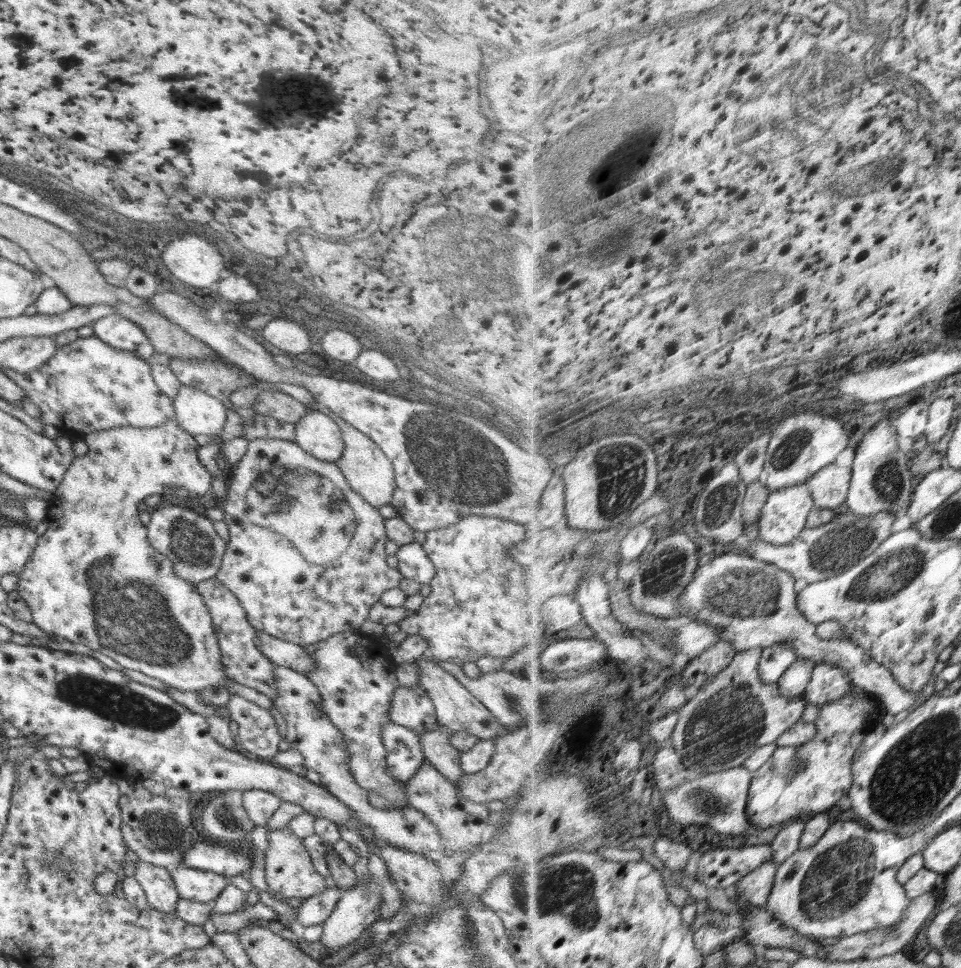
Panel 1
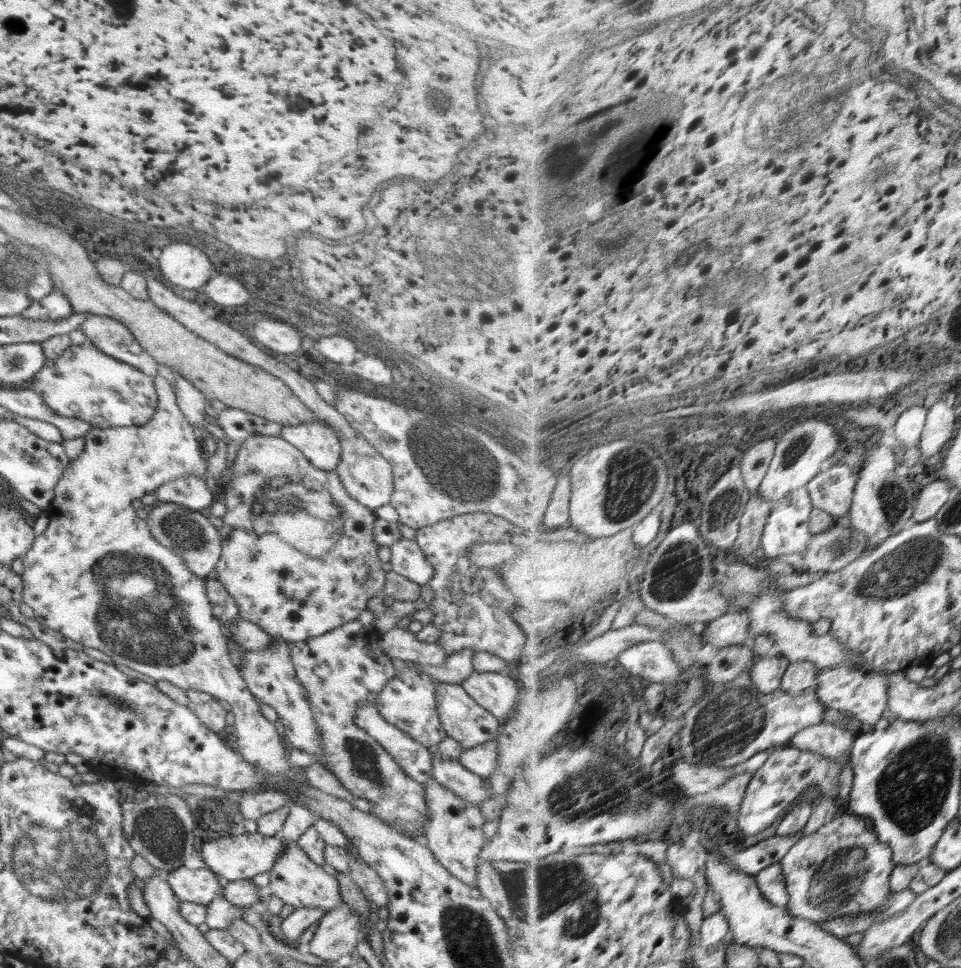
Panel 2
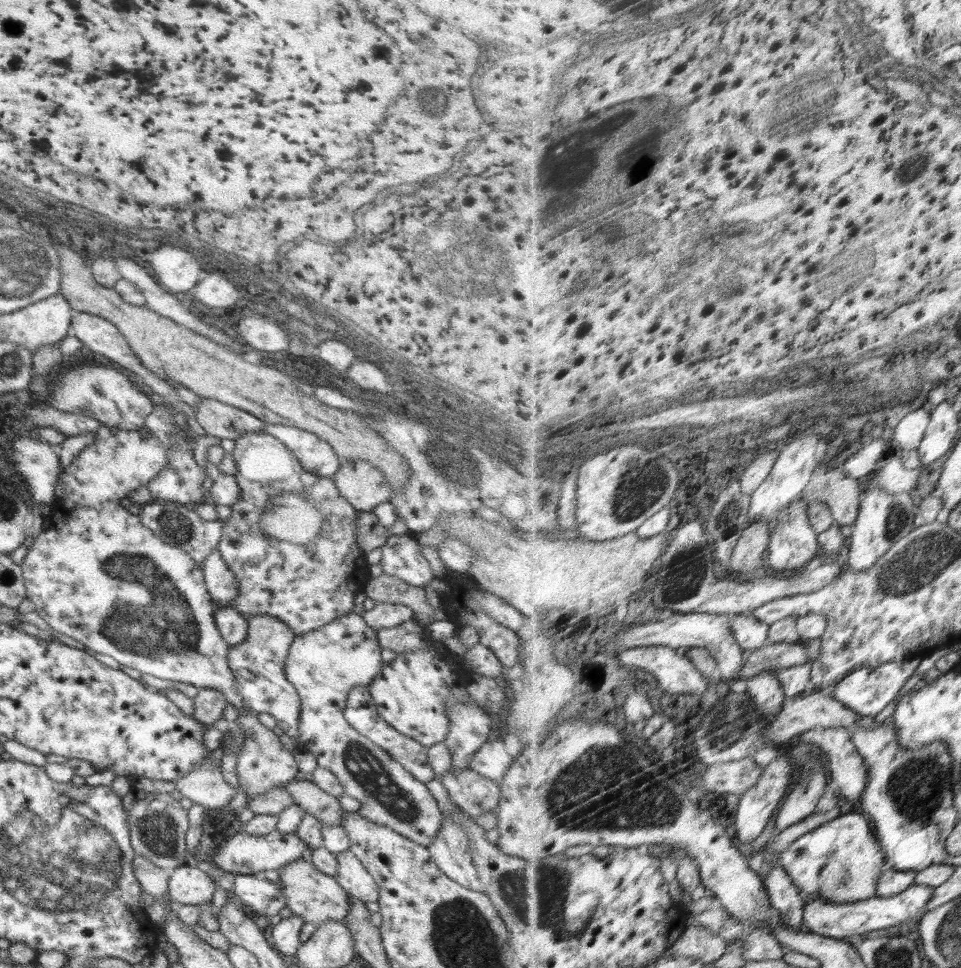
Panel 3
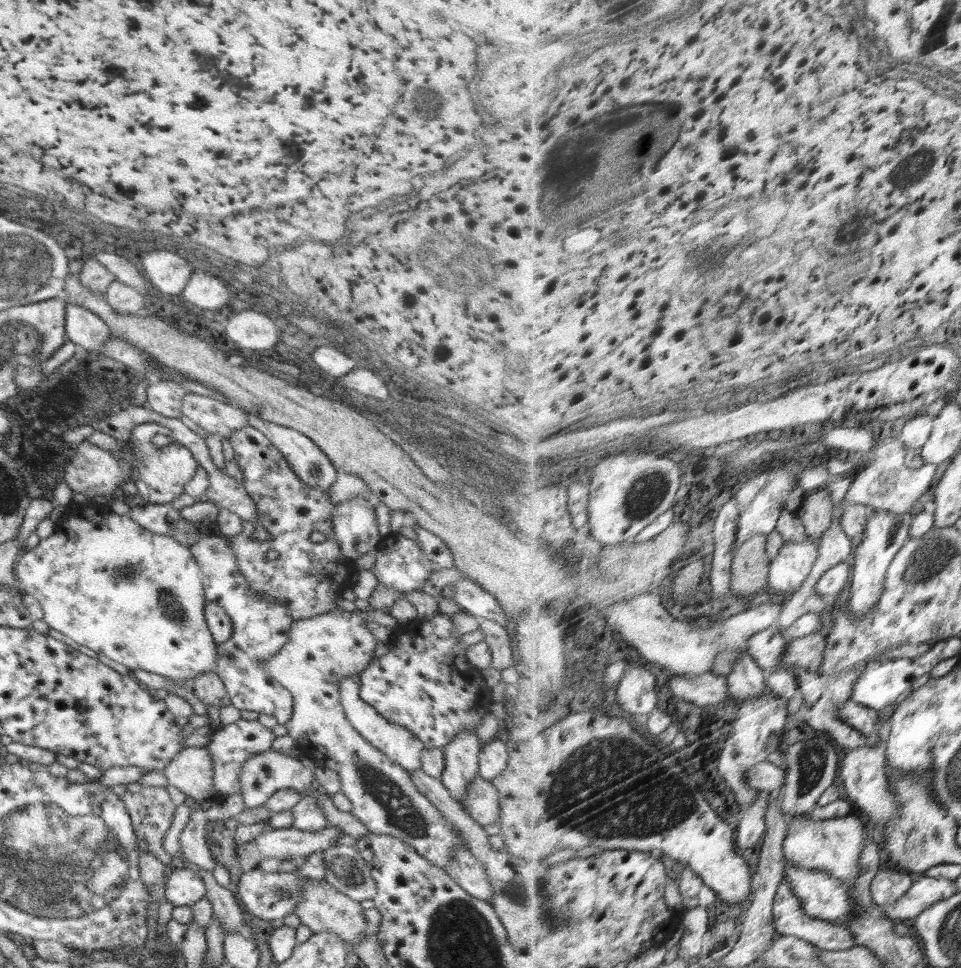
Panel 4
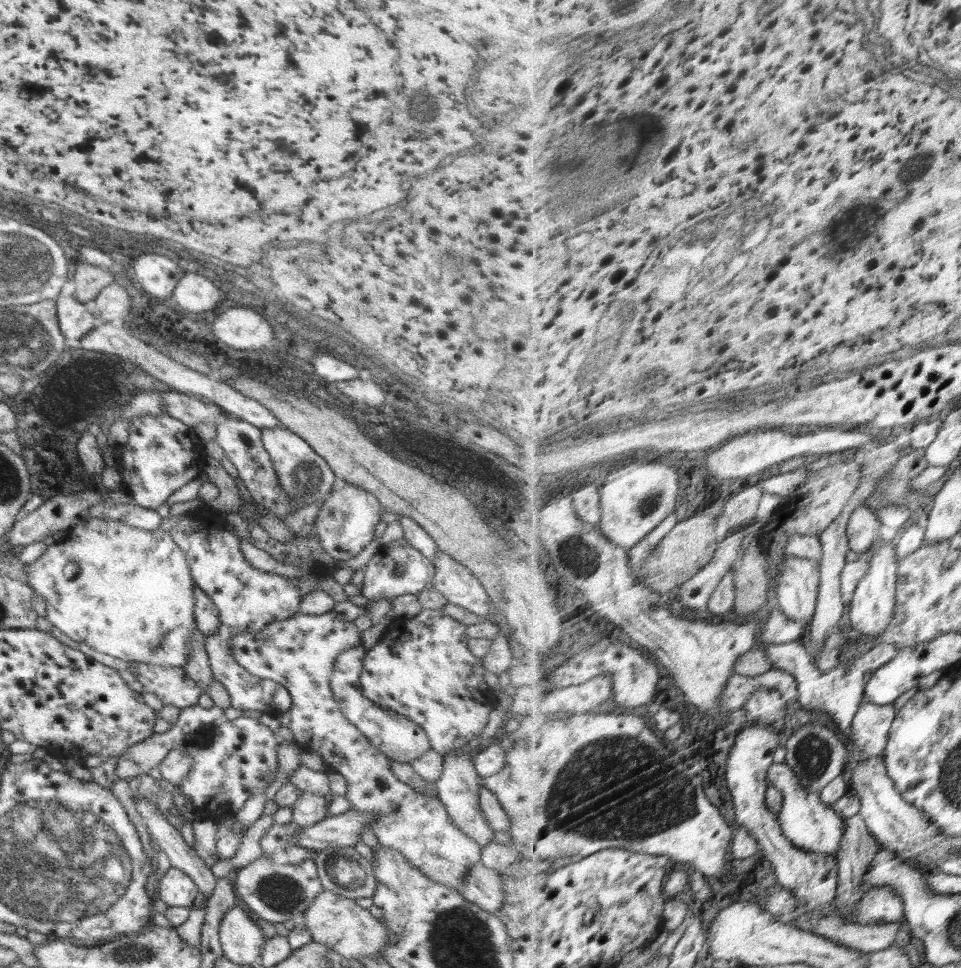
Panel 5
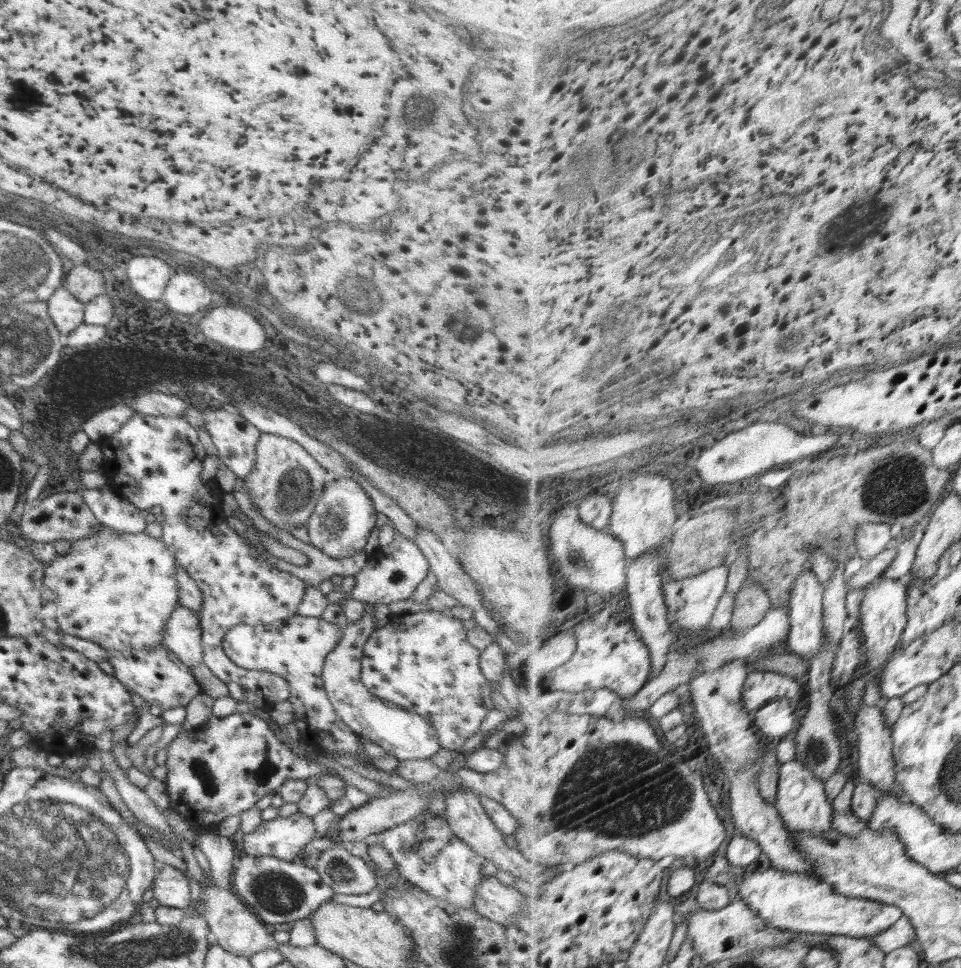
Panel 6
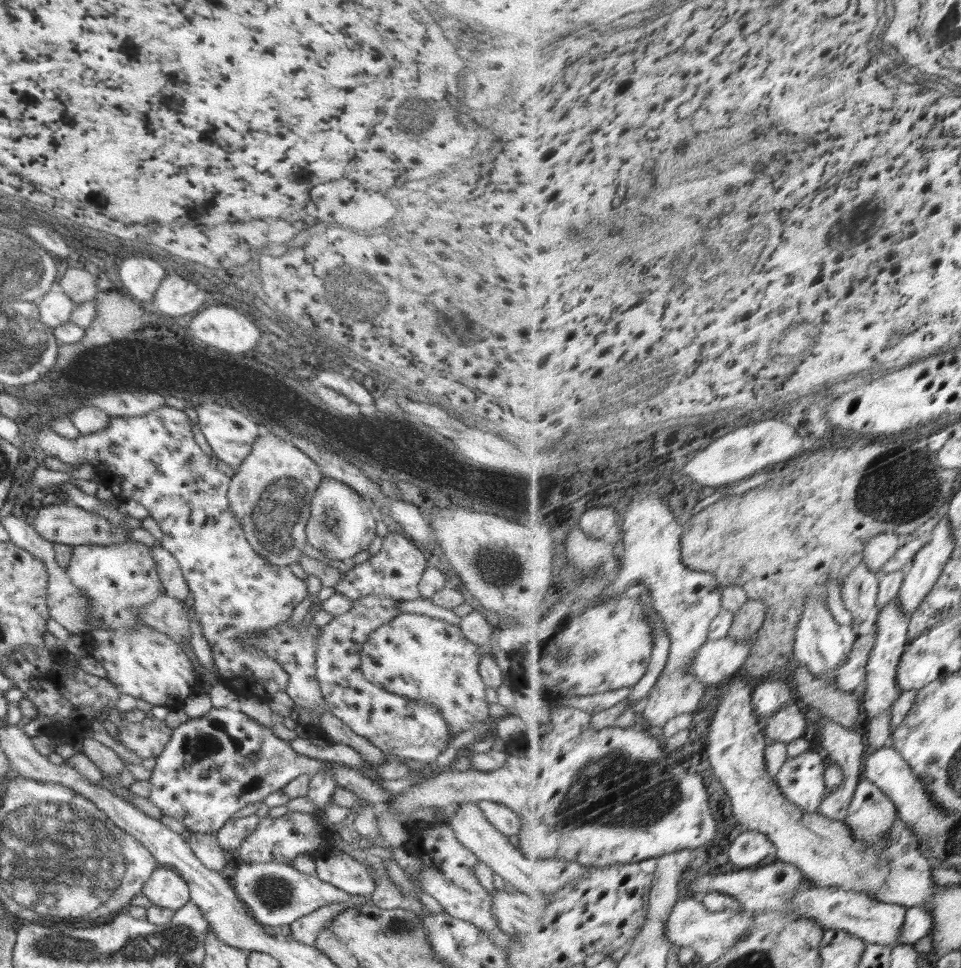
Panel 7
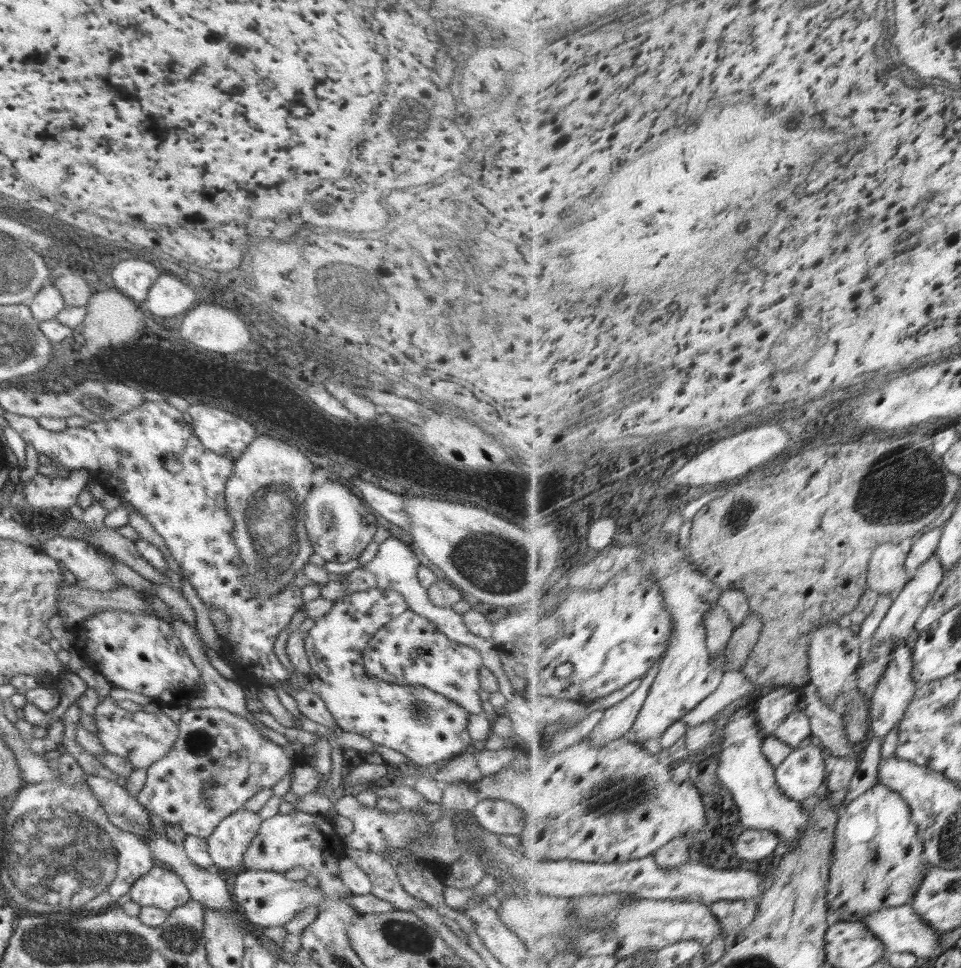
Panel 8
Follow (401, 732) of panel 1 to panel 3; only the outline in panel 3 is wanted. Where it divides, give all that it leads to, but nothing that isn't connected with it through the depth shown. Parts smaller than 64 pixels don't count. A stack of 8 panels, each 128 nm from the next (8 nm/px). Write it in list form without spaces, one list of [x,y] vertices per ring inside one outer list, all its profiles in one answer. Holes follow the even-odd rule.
[[[354,685],[350,696],[346,699],[346,707],[344,707],[344,719],[353,730],[361,733],[362,736],[370,739],[371,742],[382,748],[392,759],[397,761],[410,775],[422,783],[434,780],[432,768],[427,762],[427,753],[429,748],[419,744],[417,740],[402,735],[400,732],[391,728],[378,714],[376,703],[370,696],[367,687],[362,685]]]

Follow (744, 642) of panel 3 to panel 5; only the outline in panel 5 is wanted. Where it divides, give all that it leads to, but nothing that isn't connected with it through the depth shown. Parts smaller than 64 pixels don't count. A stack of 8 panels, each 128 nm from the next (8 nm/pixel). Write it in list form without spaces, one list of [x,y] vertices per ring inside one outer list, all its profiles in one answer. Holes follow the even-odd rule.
[[[798,640],[780,644],[762,644],[762,650],[766,651],[774,663],[774,668],[791,672],[798,682],[799,702],[807,710],[818,710],[829,713],[840,729],[850,734],[850,740],[854,740],[852,728],[853,715],[866,702],[866,686],[870,678],[876,674],[882,666],[886,666],[902,651],[897,644],[878,644],[868,649],[868,653],[853,661],[851,664],[842,664],[830,674],[823,673],[812,661],[815,660],[806,641]]]

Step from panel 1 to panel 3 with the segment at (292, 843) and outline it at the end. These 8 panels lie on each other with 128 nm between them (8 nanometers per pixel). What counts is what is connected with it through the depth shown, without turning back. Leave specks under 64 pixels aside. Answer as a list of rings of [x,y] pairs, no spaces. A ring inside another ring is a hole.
[[[303,859],[296,860],[291,864],[278,869],[280,878],[276,882],[282,889],[282,894],[286,898],[286,906],[290,908],[294,915],[302,918],[305,923],[320,924],[326,921],[336,920],[346,924],[346,916],[350,912],[350,899],[348,893],[342,890],[339,882],[334,878],[319,872],[310,861]]]

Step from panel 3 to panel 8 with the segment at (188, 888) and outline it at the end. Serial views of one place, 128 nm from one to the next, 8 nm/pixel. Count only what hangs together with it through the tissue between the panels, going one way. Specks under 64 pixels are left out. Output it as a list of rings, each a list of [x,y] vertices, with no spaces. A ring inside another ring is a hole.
[[[154,866],[132,883],[128,896],[140,906],[156,906],[170,912],[186,904],[191,894],[178,874],[167,868]]]

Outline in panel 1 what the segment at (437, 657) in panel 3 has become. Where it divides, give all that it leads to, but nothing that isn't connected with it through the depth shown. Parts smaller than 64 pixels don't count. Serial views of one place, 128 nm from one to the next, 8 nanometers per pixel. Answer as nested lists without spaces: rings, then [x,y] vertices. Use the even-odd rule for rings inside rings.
[[[419,682],[416,688],[398,685],[390,706],[389,720],[408,728],[419,738],[425,733],[439,730],[434,703]]]

